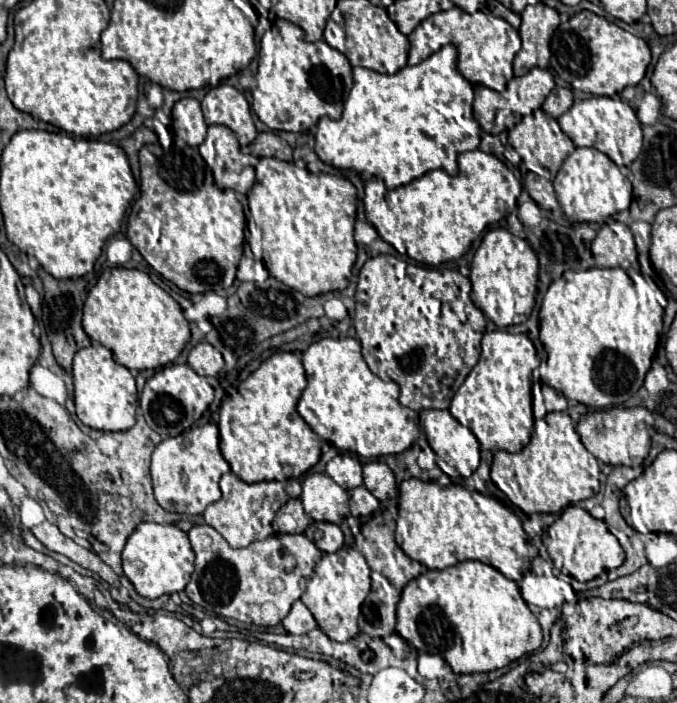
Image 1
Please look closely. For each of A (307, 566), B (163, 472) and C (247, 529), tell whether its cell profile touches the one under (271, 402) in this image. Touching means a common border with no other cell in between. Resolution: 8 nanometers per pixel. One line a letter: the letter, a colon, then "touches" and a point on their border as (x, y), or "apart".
A: apart
B: touches (219, 446)
C: touches (255, 482)

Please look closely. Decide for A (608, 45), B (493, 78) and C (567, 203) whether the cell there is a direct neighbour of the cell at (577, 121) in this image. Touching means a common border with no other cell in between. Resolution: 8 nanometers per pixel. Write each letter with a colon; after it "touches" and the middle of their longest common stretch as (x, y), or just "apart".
A: touches (606, 96)
B: apart
C: touches (604, 153)

